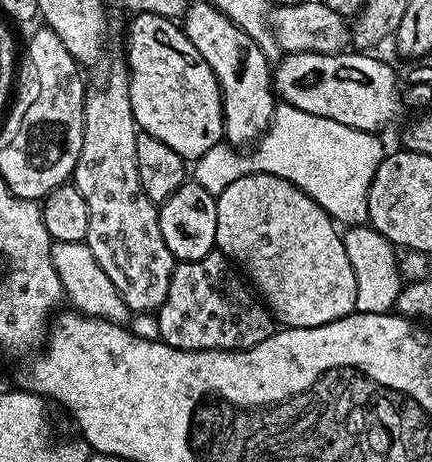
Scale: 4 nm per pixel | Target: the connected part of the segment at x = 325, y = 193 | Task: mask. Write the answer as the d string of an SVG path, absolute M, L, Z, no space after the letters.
M289 105L282 107L281 118L282 114L283 122L272 121L250 152L240 152L230 145L220 144L209 148L205 156L194 159L194 181L199 182L205 192L216 196L225 192L233 180L246 174L281 176L281 180L289 180L289 184L301 188L301 192L321 204L321 208L325 208L336 223L344 227L353 226L342 235L345 252L357 280L356 311L360 314L390 313L403 287L399 256L396 247L387 238L369 224L364 224L369 208L369 184L373 184L373 176L385 157L380 135L369 130L349 128L345 124L337 124L337 120L325 120L325 116L313 116L313 112L301 112L301 108Z

